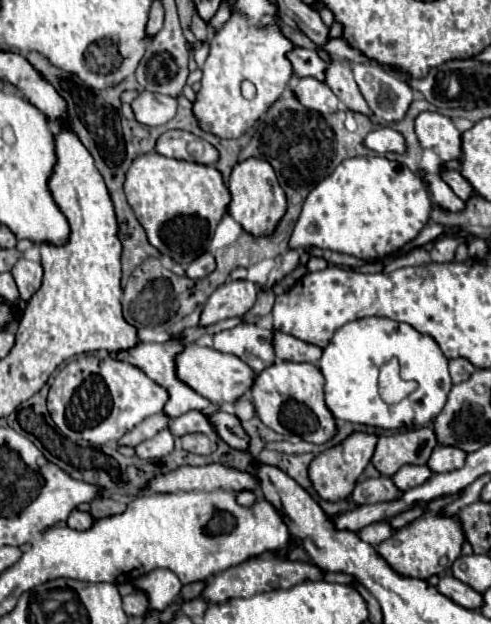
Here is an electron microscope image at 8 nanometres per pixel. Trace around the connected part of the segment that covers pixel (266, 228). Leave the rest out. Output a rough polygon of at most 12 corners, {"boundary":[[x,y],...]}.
{"boundary":[[264,159],[238,163],[228,213],[254,237],[274,233],[286,193]]}

